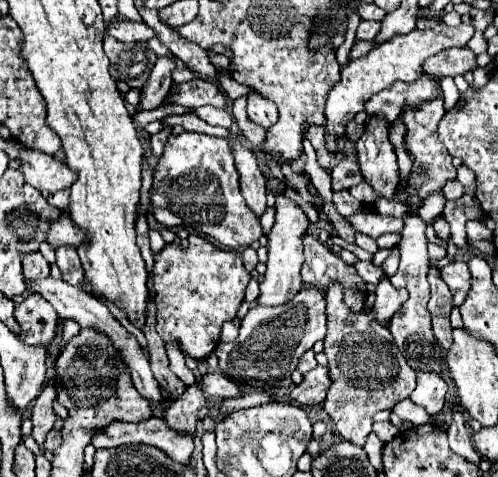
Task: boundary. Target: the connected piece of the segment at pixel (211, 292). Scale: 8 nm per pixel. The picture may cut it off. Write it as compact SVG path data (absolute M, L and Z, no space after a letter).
M189 235L187 249L175 243L167 245L155 255L153 267L157 333L163 341L175 339L181 351L193 359L205 359L219 343L221 325L237 315L249 279L241 251L221 249L199 235Z

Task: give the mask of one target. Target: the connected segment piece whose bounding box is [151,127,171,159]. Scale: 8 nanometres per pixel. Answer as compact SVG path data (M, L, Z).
M165 127L163 131L159 131L159 133L151 135L151 151L153 151L153 157L155 157L155 159L159 159L159 157L161 157L163 147L165 147L165 143L167 143L167 137L169 137L169 135L171 135L171 129L169 129L169 127Z

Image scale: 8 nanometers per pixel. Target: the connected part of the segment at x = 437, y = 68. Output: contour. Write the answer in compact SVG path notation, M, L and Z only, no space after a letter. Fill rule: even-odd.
M469 47L443 49L423 63L423 71L431 71L435 77L465 75L477 67L477 55Z

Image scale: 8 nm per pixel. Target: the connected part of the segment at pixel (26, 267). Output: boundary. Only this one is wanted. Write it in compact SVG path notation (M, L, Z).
M31 253L31 257L23 257L23 273L27 281L49 277L49 263L41 253Z

